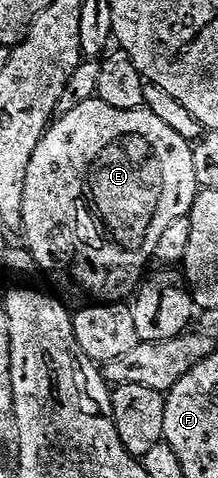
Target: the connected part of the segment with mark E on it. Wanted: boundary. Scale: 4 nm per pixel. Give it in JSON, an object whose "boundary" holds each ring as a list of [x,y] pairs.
{"boundary":[[[96,96],[83,100],[75,104],[75,108],[60,111],[45,127],[39,144],[35,144],[35,152],[31,152],[31,160],[27,164],[27,176],[23,180],[21,201],[21,230],[23,235],[25,234],[23,245],[32,256],[36,269],[46,270],[61,286],[74,286],[85,294],[109,294],[112,290],[127,285],[128,282],[136,283],[142,277],[141,265],[153,258],[155,244],[159,244],[159,236],[167,229],[167,224],[171,224],[171,220],[188,215],[199,189],[199,183],[195,180],[196,167],[191,142],[175,132],[171,125],[165,124],[151,110],[111,108],[111,104]]]}

